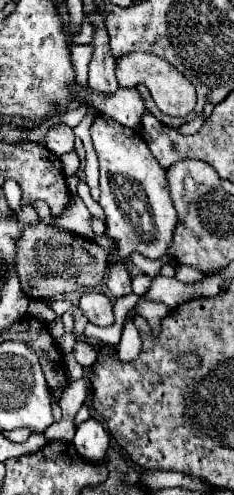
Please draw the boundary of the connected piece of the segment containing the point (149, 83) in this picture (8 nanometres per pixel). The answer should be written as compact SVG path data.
M133 52L133 54L119 58L115 76L121 88L135 88L139 84L147 86L157 108L169 116L187 116L195 108L195 86L183 74L179 74L173 64L167 64L167 60L155 54Z

